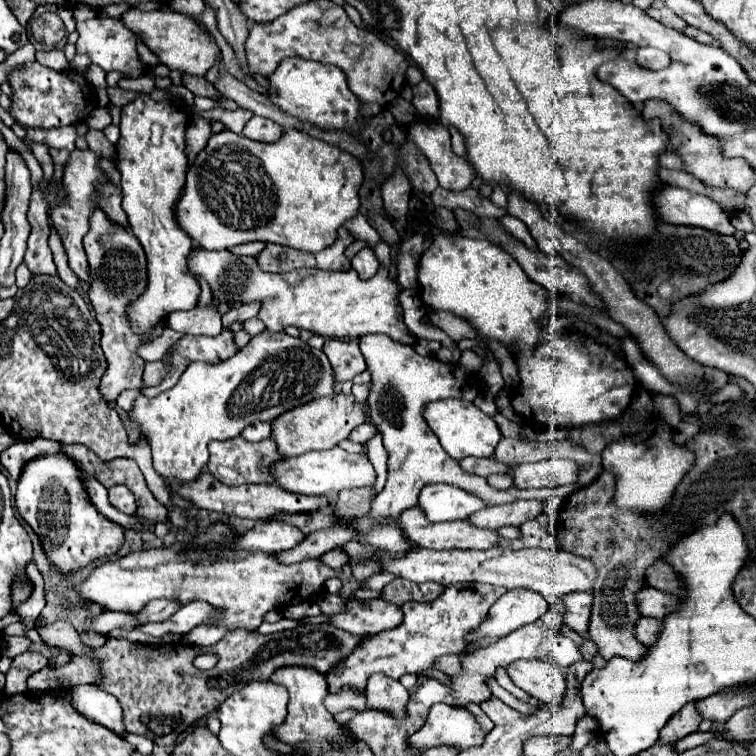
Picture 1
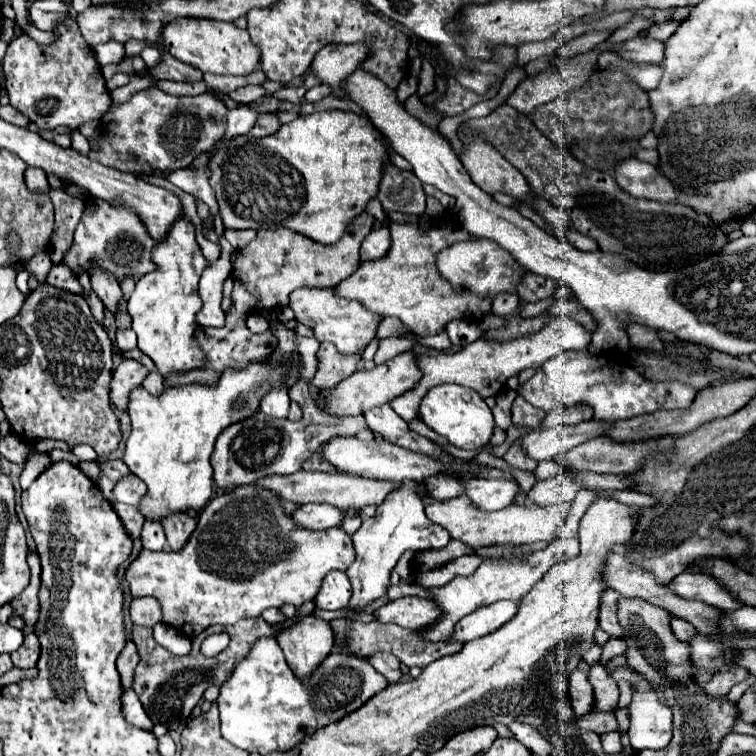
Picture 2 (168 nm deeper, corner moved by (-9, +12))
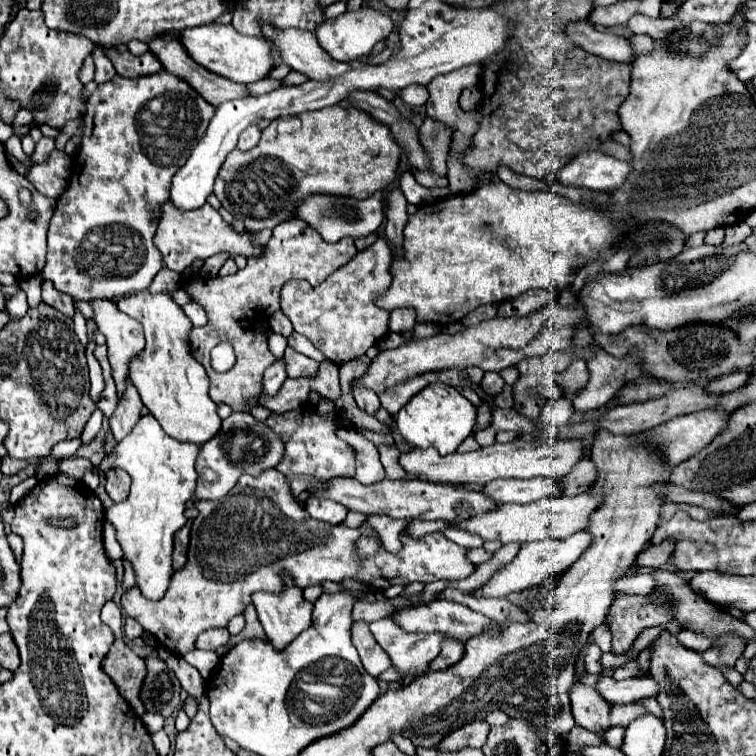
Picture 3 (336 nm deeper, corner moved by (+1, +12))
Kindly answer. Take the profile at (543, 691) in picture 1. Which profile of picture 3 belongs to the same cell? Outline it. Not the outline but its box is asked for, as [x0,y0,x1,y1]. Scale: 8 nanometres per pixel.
[570,684,610,736]

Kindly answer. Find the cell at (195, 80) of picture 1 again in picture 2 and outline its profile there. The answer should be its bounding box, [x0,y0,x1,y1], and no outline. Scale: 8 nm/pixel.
[150,54,202,82]

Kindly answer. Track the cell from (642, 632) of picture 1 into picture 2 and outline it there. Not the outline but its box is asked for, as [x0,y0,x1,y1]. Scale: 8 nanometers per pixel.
[670,616,696,642]

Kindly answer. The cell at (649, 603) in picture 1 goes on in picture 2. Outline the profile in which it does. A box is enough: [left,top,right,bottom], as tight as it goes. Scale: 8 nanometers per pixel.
[668,572,742,610]

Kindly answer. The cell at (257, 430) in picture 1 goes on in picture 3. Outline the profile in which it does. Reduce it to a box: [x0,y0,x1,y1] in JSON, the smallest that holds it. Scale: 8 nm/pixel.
[262,360,288,396]

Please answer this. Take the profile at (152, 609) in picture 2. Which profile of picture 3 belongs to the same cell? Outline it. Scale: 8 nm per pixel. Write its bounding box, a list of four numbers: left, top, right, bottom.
[124,618,144,640]

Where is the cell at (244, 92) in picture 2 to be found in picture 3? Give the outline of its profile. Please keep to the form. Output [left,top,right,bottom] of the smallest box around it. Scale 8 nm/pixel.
[248,78,282,94]

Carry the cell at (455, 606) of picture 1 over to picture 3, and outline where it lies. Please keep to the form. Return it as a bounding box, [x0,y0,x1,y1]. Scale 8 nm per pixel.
[476,530,592,598]

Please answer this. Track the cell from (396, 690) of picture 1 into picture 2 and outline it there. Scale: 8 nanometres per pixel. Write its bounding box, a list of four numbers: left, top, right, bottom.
[368,652,402,684]

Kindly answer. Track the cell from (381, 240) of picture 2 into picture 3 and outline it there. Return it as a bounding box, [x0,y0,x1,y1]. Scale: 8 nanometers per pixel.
[282,238,390,364]

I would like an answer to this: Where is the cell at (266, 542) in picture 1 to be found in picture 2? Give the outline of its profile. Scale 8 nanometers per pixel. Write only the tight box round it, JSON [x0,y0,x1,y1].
[292,504,342,530]

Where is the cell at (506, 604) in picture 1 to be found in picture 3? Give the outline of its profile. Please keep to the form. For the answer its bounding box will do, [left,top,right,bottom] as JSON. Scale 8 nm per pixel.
[368,618,448,680]

